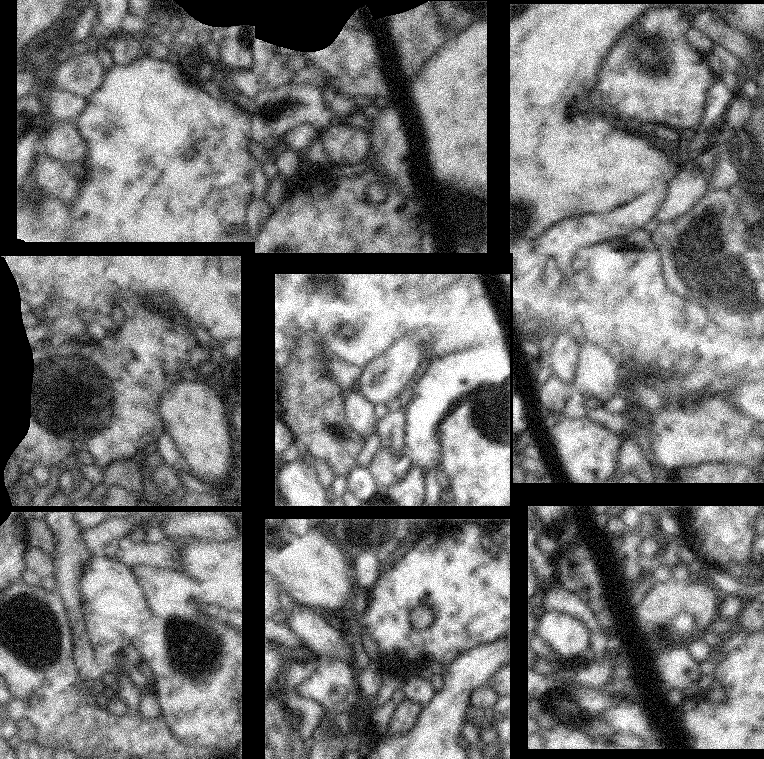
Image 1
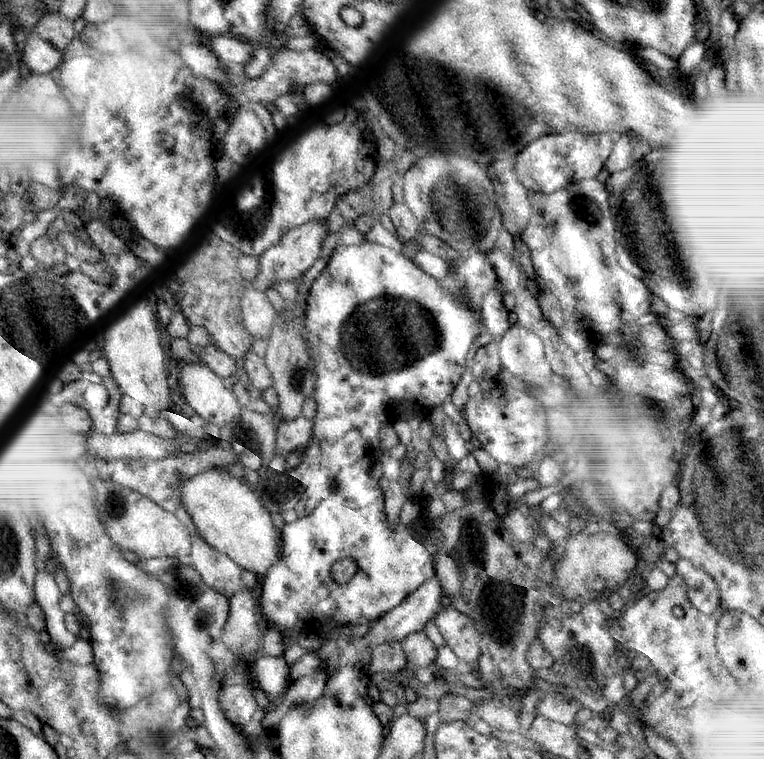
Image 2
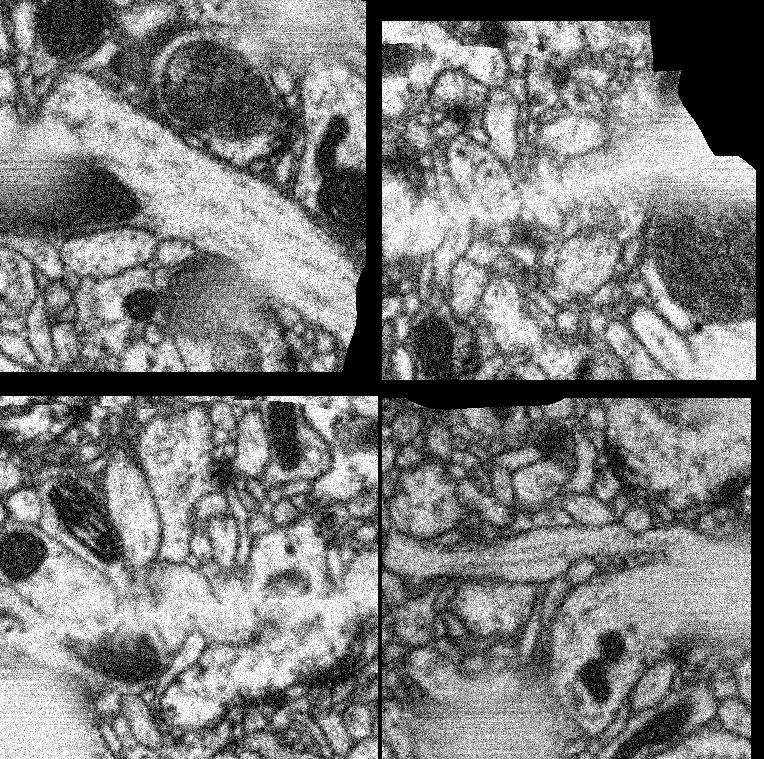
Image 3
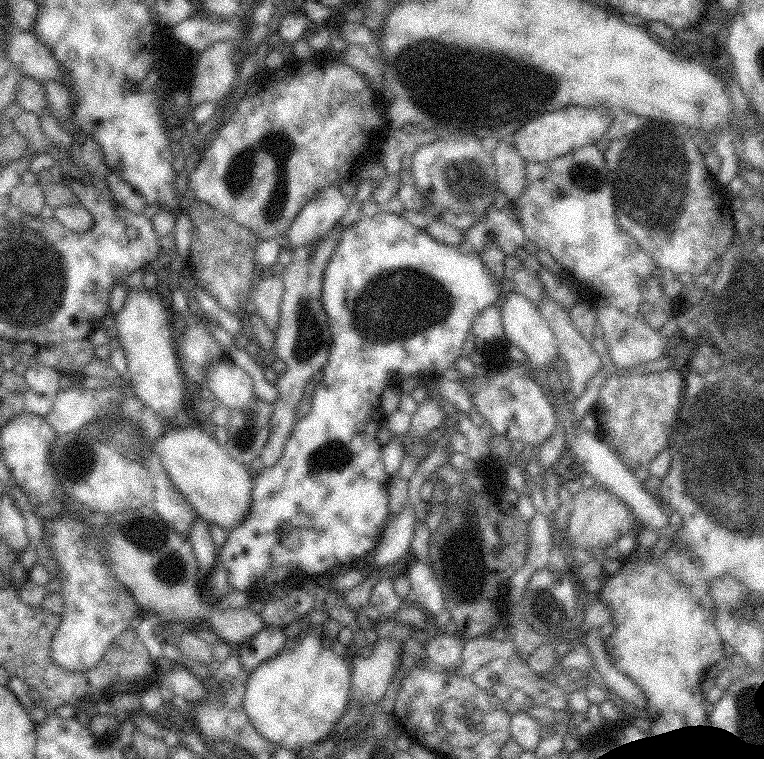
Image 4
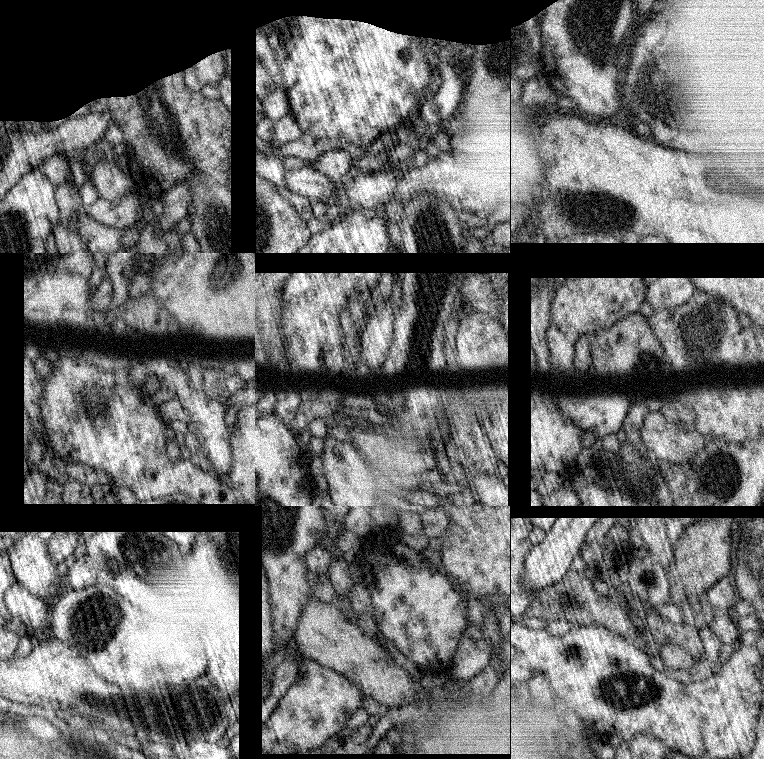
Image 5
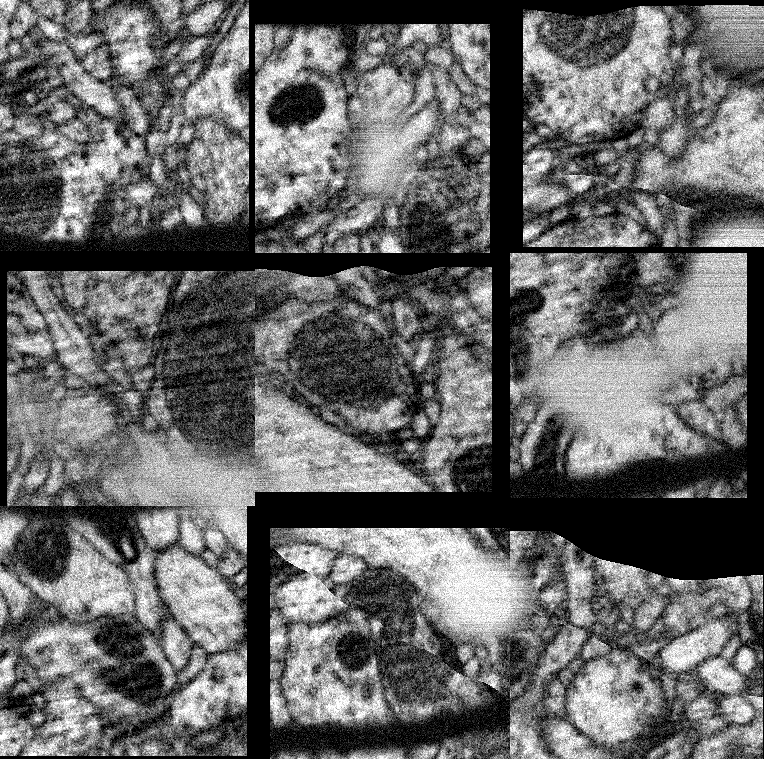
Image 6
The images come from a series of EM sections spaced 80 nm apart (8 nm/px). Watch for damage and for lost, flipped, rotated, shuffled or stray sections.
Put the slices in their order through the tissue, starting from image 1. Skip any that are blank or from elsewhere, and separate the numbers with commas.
1, 2, 4, 6, 3, 5

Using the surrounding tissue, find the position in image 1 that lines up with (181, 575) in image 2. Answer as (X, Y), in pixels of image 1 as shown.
(269, 629)

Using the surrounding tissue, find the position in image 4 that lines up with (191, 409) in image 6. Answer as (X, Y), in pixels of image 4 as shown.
(707, 493)

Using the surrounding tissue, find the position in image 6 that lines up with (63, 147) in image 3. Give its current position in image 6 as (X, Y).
(737, 180)

